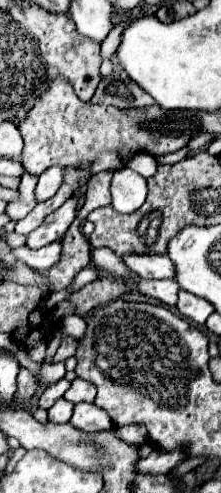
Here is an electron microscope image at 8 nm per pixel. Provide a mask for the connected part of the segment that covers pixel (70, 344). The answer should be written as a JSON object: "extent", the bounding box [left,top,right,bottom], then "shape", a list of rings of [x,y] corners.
{"extent":[53,338,77,362],"shape":[[[63,338],[59,350],[57,350],[55,358],[53,358],[53,362],[63,362],[63,360],[67,360],[69,356],[75,354],[75,350],[77,350],[77,342],[75,342],[75,338]]]}

